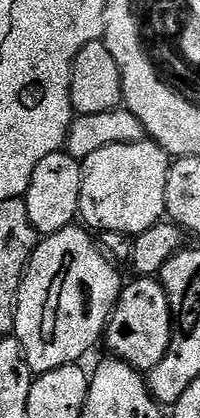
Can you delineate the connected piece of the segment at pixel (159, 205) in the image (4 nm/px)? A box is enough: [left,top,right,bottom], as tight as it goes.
[79,140,170,236]

